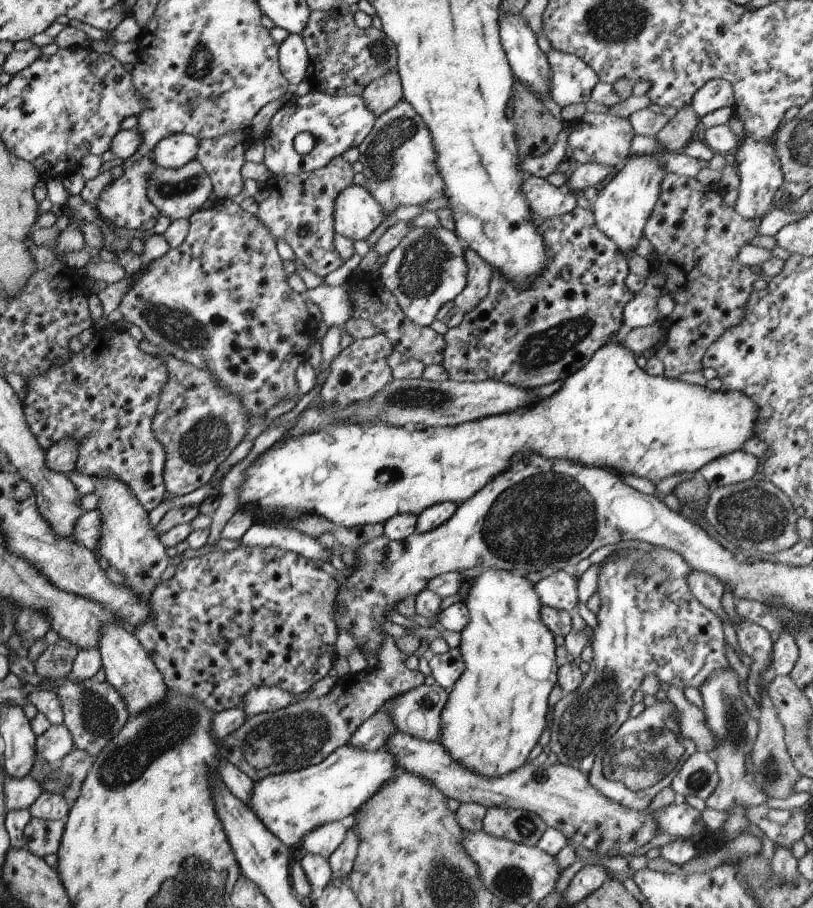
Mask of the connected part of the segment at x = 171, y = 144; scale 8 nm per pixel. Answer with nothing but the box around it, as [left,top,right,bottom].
[150,133,198,169]

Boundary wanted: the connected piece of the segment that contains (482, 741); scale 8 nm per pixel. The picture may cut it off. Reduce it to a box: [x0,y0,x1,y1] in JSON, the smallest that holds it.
[439,569,558,777]

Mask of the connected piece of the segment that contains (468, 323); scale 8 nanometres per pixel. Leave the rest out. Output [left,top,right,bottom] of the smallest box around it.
[440,206,633,389]

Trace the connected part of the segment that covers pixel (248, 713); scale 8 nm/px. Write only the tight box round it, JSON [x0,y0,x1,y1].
[241,687,294,717]

